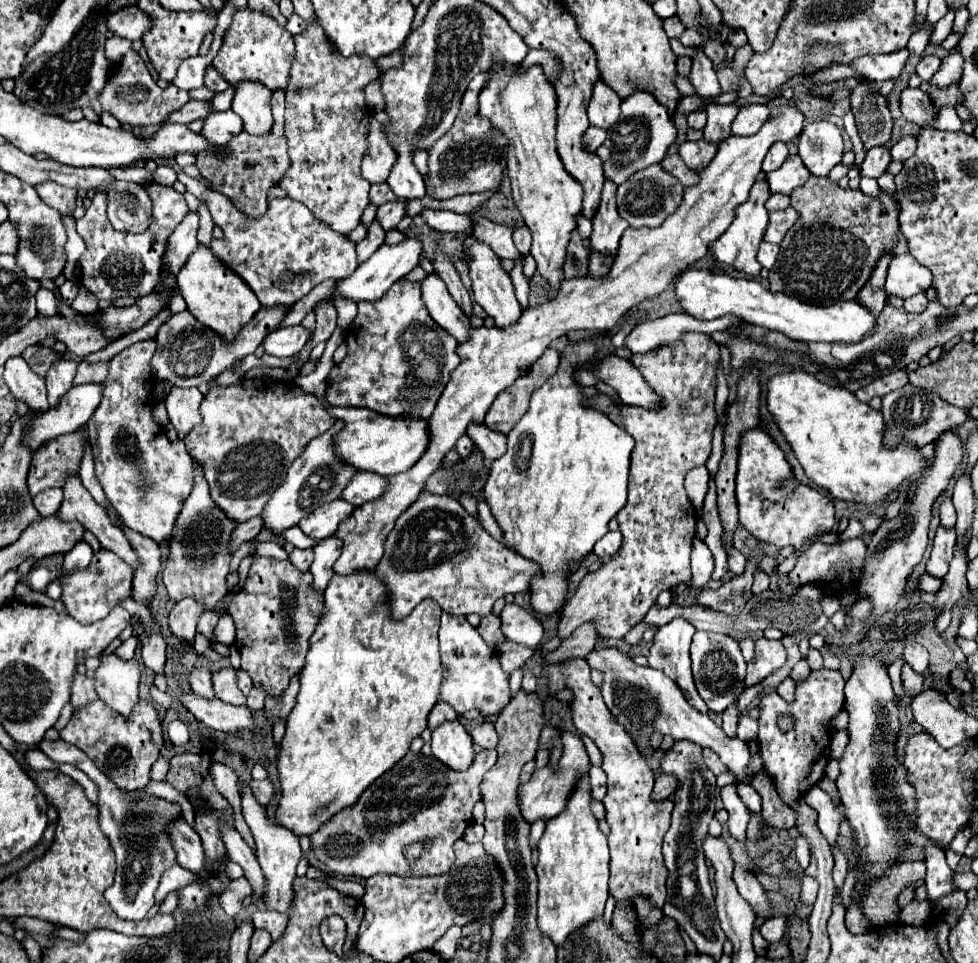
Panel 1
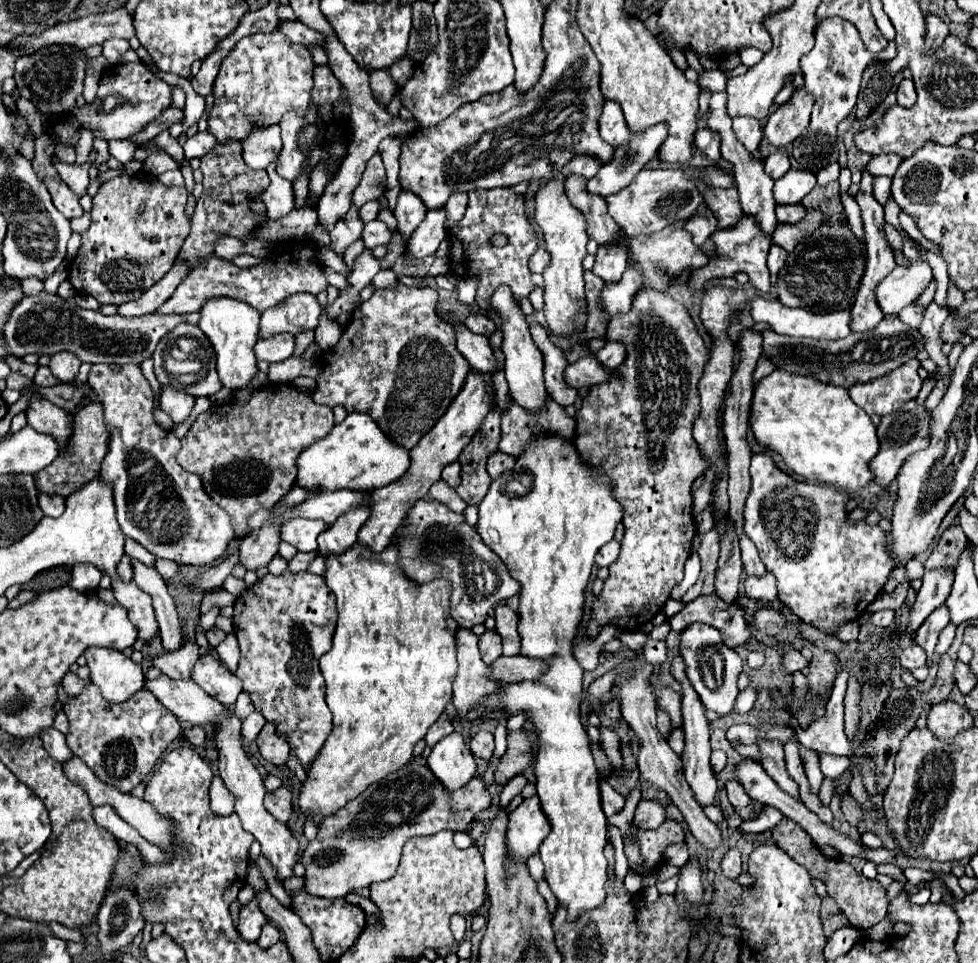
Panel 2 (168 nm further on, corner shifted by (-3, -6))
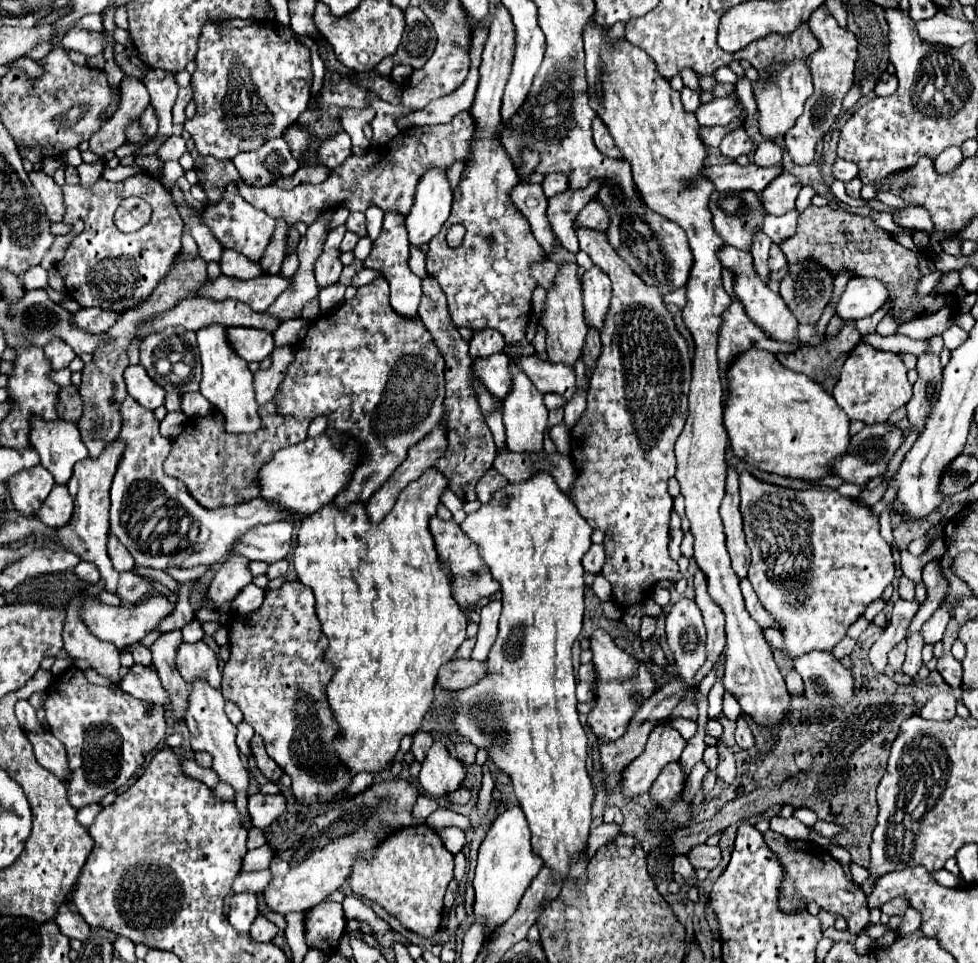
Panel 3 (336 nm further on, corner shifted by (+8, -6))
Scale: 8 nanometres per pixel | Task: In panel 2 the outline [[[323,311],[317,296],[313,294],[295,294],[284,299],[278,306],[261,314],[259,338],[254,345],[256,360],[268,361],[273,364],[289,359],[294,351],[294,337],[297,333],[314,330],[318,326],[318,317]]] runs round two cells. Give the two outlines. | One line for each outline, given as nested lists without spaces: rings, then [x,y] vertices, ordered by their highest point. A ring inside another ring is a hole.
[[[295,294],[284,299],[278,306],[261,314],[259,338],[268,338],[280,333],[303,333],[318,326],[318,317],[323,311],[317,296]]]
[[[280,333],[268,338],[258,338],[254,345],[256,360],[273,364],[289,359],[294,351],[294,335]]]

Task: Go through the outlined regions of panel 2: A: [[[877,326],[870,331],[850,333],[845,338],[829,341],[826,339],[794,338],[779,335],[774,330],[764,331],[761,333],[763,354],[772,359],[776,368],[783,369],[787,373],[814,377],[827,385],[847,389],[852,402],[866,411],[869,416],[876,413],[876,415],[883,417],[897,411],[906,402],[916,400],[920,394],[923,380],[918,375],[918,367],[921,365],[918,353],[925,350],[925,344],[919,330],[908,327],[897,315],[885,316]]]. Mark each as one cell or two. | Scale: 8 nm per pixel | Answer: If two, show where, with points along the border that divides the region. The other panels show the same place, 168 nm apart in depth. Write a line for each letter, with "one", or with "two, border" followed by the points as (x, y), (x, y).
A: two, border (917, 357), (869, 381), (855, 382), (847, 389)

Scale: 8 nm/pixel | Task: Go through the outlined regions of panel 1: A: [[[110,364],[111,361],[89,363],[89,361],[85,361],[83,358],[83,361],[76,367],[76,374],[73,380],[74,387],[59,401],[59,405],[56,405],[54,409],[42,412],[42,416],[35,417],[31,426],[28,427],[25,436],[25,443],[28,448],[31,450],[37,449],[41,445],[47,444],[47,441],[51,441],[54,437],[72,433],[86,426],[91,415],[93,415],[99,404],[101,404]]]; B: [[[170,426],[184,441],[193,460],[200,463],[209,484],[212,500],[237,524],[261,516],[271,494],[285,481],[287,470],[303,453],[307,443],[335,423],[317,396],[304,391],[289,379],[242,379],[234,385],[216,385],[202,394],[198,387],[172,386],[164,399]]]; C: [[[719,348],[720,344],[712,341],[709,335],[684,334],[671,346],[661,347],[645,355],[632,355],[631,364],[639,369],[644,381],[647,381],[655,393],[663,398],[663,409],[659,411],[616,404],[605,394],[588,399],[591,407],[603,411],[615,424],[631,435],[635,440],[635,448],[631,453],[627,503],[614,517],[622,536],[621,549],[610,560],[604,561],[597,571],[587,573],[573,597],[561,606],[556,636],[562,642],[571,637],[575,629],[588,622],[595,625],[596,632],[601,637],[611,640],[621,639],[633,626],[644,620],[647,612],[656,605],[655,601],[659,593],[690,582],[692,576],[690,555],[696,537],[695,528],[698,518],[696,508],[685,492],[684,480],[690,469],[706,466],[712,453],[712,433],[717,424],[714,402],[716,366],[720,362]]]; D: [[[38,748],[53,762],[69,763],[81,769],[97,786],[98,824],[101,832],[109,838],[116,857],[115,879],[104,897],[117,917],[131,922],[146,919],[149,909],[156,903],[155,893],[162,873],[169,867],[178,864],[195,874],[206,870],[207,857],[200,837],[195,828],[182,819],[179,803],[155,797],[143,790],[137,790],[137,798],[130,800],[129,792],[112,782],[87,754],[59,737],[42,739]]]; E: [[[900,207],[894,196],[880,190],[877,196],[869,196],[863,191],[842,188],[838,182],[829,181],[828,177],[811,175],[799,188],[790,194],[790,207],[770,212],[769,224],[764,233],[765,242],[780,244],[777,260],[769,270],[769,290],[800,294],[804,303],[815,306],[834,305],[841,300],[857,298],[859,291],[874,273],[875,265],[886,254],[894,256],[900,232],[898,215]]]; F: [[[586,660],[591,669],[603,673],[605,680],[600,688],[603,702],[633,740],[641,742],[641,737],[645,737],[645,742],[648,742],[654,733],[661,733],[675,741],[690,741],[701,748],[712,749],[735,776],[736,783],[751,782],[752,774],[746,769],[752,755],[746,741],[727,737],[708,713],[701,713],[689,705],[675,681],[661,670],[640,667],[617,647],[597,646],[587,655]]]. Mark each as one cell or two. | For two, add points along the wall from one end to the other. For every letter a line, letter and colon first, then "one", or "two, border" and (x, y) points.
A: two, border (104, 384), (82, 383), (74, 386)
B: two, border (204, 394), (199, 406), (199, 414), (202, 420), (190, 431), (185, 441)
C: one
D: two, border (181, 819), (178, 818), (167, 830), (171, 837), (176, 863)
E: two, border (790, 206), (797, 211), (798, 218), (785, 233), (780, 244)
F: one

